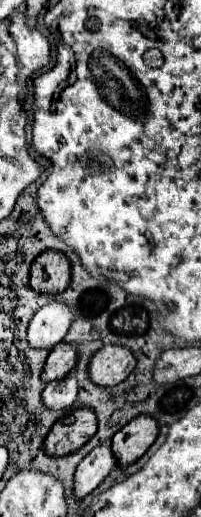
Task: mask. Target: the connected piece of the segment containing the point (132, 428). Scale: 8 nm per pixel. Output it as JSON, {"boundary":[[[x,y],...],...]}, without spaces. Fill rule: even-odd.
{"boundary":[[[148,415],[134,417],[128,425],[124,425],[124,429],[112,437],[112,451],[116,453],[118,465],[130,465],[140,459],[156,441],[158,431],[158,421]]]}

